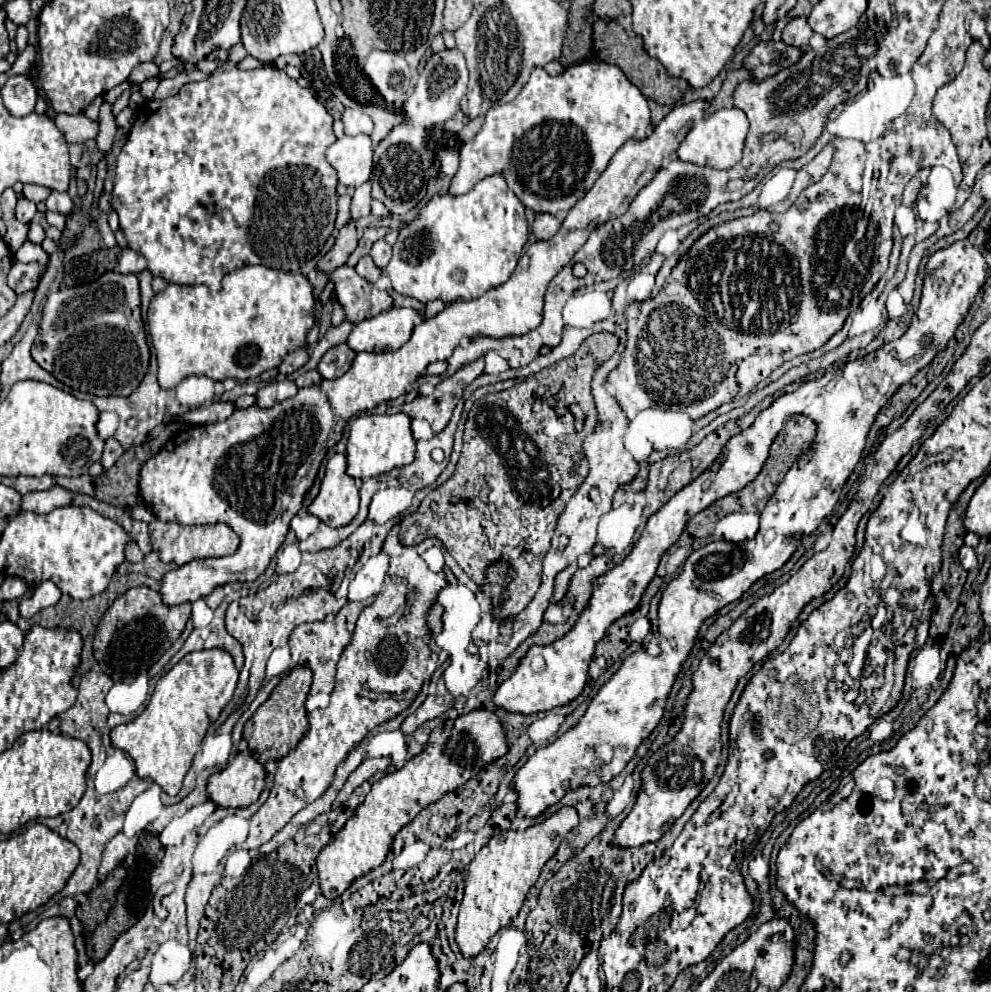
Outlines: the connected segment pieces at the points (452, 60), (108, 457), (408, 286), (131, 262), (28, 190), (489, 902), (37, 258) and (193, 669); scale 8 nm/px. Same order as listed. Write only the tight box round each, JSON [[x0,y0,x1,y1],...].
[[372,50,468,216],[100,438,124,470],[386,174,528,304],[118,248,146,274],[24,184,50,202],[456,806,576,958],[14,242,48,264],[112,648,238,796]]

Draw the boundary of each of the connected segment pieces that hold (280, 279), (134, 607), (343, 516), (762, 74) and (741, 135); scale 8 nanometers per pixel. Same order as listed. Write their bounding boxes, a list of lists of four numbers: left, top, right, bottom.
[[148,266,314,390],[94,586,190,682],[308,454,358,526],[744,42,796,80],[678,108,748,170]]

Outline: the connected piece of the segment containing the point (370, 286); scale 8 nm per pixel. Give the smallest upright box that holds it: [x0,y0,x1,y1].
[330,266,392,322]

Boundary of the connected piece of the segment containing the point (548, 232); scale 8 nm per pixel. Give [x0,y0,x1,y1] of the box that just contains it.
[532,214,560,240]

